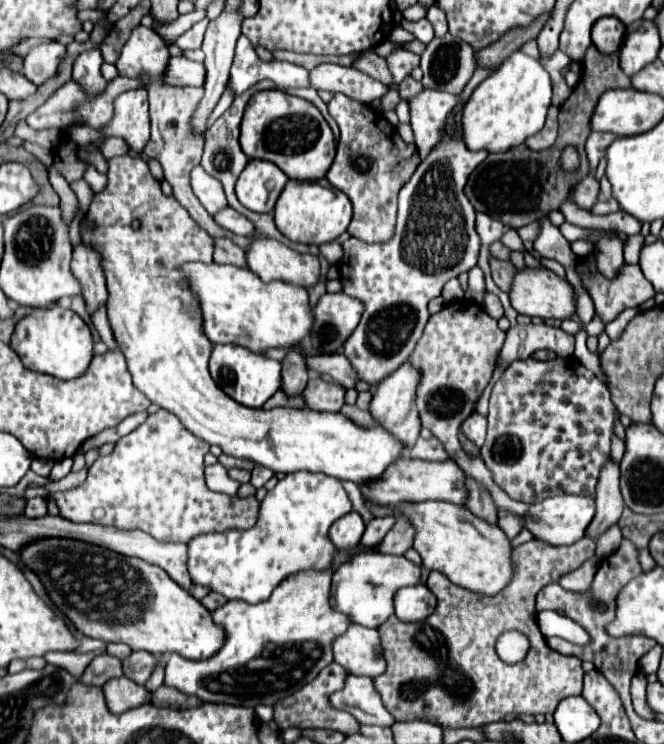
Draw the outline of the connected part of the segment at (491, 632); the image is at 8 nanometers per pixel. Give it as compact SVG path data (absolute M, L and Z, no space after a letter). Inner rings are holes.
M581 538L571 546L553 546L541 540L525 542L513 548L513 578L505 590L497 596L485 596L471 590L465 590L457 584L451 584L441 572L429 574L429 590L437 590L437 608L423 622L407 624L391 616L383 622L379 630L381 652L387 662L387 670L381 676L373 678L375 690L381 694L381 700L389 714L397 722L405 720L429 720L433 724L441 724L443 728L477 728L487 722L505 720L507 714L553 714L557 704L573 694L581 694L583 690L583 668L581 660L573 656L563 656L557 650L551 650L537 626L537 610L535 596L537 592L557 582L563 574L579 568L585 560L595 556L595 542L589 538ZM517 630L529 638L529 652L517 664L507 664L497 656L495 642L503 632Z

